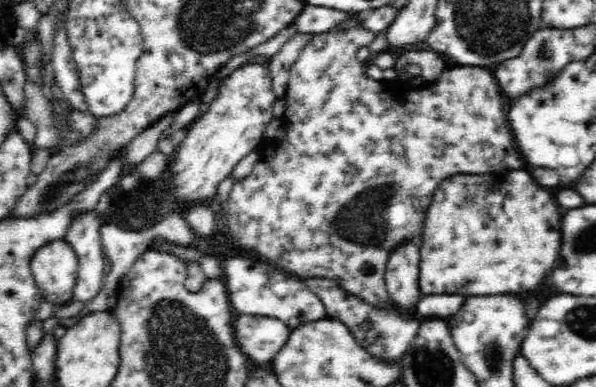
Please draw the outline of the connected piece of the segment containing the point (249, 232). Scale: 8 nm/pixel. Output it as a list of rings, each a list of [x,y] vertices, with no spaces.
[[[362,27],[340,31],[340,33],[326,32],[314,37],[315,41],[312,41],[299,54],[298,60],[292,64],[290,69],[288,87],[286,87],[283,96],[286,100],[286,111],[282,120],[288,128],[287,138],[267,150],[246,179],[234,183],[228,195],[230,219],[228,219],[226,227],[230,227],[232,235],[235,239],[238,239],[241,247],[250,247],[250,249],[258,251],[260,257],[266,257],[268,261],[284,267],[286,271],[296,271],[302,281],[306,277],[333,279],[344,290],[362,298],[365,305],[387,308],[393,305],[386,289],[384,274],[388,257],[390,257],[390,250],[393,250],[393,247],[396,247],[406,238],[420,239],[423,221],[426,217],[425,209],[430,205],[436,186],[442,180],[452,177],[454,174],[496,173],[508,171],[508,167],[510,167],[510,170],[520,169],[524,165],[524,161],[520,159],[514,141],[510,137],[510,129],[508,129],[506,115],[504,115],[506,112],[502,110],[501,89],[498,88],[496,78],[490,68],[478,66],[450,67],[438,75],[438,79],[432,87],[423,89],[424,111],[420,115],[418,115],[417,110],[418,104],[415,102],[416,96],[409,86],[407,89],[407,110],[392,111],[398,105],[398,97],[392,97],[392,103],[390,103],[390,93],[386,91],[386,82],[382,85],[380,81],[368,78],[364,74],[365,63],[358,61],[358,57],[356,57],[358,49],[369,45],[375,36],[376,34],[367,32]]]

